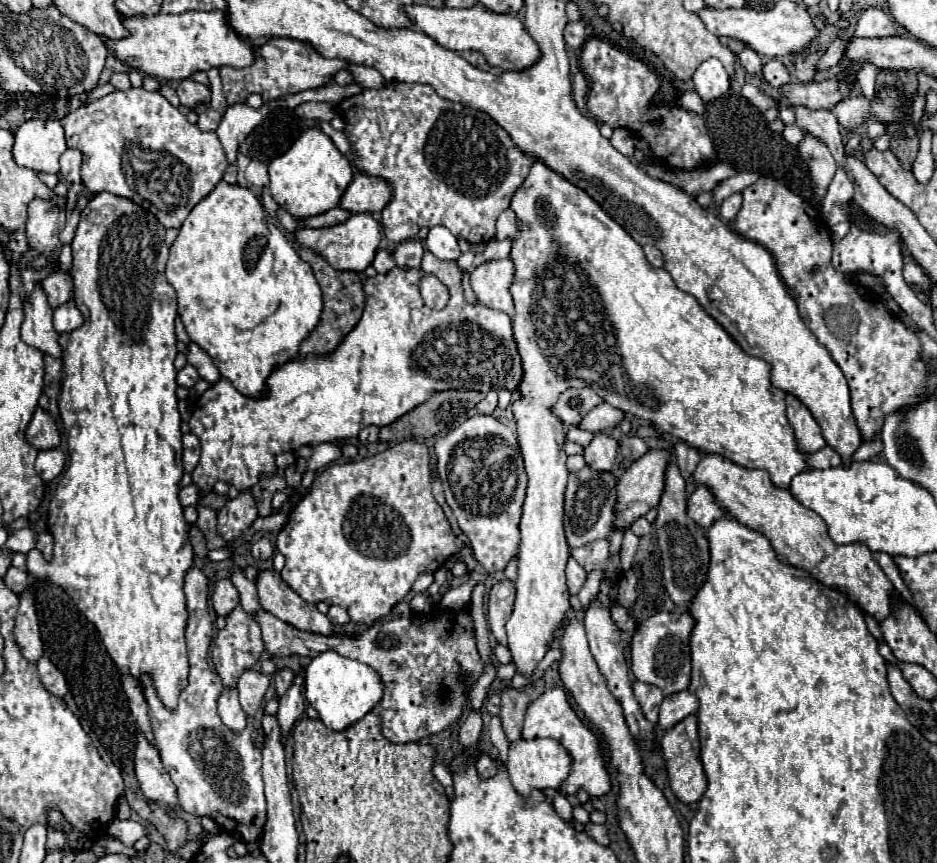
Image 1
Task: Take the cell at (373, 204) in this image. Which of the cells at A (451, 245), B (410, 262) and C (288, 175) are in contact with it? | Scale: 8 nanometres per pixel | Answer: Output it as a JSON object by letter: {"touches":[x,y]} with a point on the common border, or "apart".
{"A":"apart","B":"apart","C":{"touches":[346,188]}}

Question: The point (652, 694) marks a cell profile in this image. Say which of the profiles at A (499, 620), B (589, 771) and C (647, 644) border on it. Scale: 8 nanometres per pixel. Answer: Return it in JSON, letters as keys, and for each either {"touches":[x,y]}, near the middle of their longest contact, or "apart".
{"A":"apart","B":"apart","C":{"touches":[650,684]}}

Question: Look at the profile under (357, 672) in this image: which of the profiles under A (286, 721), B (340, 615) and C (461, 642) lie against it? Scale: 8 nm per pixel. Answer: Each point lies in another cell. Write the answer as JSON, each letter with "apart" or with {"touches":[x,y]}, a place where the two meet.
{"A":{"touches":[303,686]},"B":"apart","C":{"touches":[357,660]}}

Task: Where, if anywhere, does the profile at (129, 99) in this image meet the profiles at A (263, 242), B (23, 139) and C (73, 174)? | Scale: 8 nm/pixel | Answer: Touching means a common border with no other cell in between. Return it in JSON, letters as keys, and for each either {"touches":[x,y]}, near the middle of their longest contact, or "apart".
{"A":{"touches":[198,202]},"B":{"touches":[64,133]},"C":{"touches":[81,163]}}

